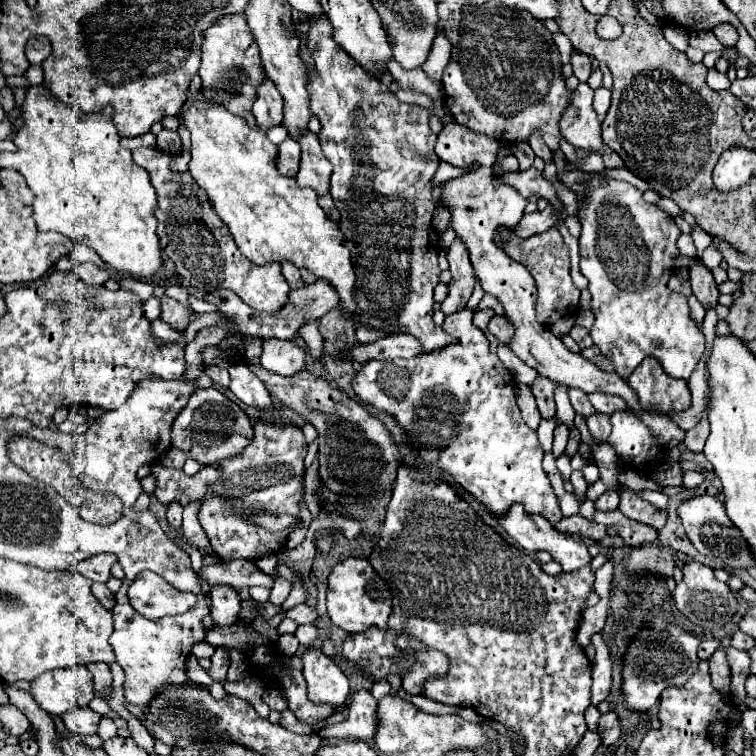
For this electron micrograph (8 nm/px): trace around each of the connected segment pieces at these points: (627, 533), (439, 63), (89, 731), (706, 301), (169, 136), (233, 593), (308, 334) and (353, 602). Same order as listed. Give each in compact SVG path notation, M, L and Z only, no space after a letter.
M618 509L608 511L608 513L596 511L594 521L602 523L606 527L614 527L618 531L618 535L624 539L624 543L630 545L630 547L638 547L638 545L644 545L644 543L654 543L658 539L656 529L648 529L648 525L640 525L638 521L632 521L632 519L624 517Z
M438 33L438 37L436 37L434 43L432 43L432 53L428 55L426 63L422 65L424 73L426 73L434 83L440 83L440 79L442 79L442 73L444 73L448 61L450 61L450 49L452 49L452 45L450 45L450 41L444 37L444 33Z
M84 705L84 707L70 709L68 713L62 715L62 719L64 719L65 727L72 734L94 735L102 717L98 713L94 713L88 705Z
M694 263L690 267L690 285L694 291L694 297L704 305L704 309L714 309L718 305L718 285L710 273L710 269L706 269L702 263Z
M164 129L164 131L158 135L158 143L156 143L156 147L162 149L162 151L170 151L172 155L174 155L176 151L180 151L180 153L184 151L178 133L172 133L172 131L168 131L168 129Z
M214 585L210 591L210 599L212 599L210 613L218 627L238 623L238 615L240 615L242 607L240 607L240 595L234 587Z
M308 321L302 329L300 329L300 337L306 341L308 349L310 349L310 355L320 361L322 357L322 351L324 351L324 339L318 331L318 321Z
M346 559L338 563L328 577L328 615L332 623L346 633L362 633L368 627L388 629L388 617L392 613L392 593L384 579L374 571L368 559Z

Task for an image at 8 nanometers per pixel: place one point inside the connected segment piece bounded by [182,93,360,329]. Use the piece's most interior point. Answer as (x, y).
(272, 220)

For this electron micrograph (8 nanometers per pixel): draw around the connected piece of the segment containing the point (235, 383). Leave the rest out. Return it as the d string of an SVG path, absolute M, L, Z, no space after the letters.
M240 363L230 369L230 391L248 407L256 407L260 411L272 411L276 405L272 397L266 395L264 383L256 379L256 375L248 369L246 363Z

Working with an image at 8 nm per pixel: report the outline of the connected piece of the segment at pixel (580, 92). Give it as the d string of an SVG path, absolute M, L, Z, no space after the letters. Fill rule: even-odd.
M578 83L570 105L560 119L560 133L574 147L610 153L610 149L600 141L600 121L592 107L592 95L594 91L586 83Z

